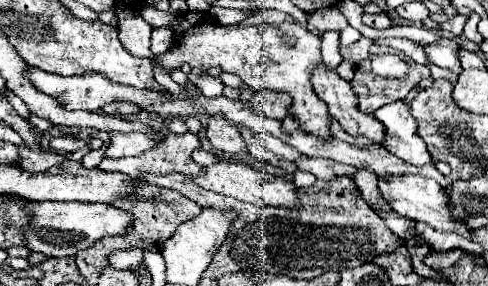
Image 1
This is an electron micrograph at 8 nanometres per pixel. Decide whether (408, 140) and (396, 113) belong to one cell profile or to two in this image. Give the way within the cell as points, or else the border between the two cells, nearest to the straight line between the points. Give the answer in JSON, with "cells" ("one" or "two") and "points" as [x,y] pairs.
{"cells":"one","points":[[401,127]]}

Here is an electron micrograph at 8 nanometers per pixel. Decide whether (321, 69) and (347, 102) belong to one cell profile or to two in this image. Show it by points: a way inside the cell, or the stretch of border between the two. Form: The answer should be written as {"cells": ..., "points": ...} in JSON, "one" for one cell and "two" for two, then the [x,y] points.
{"cells":"one","points":[[340,94]]}

